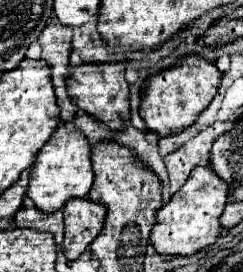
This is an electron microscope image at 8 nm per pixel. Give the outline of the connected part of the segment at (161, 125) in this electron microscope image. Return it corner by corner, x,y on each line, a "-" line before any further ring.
198,54
182,56
176,66
170,66
146,78
140,102
140,116
146,122
146,128
154,130
158,136
180,132
186,126
194,124
196,116
212,102
218,86
220,86
220,70
216,68
214,62

